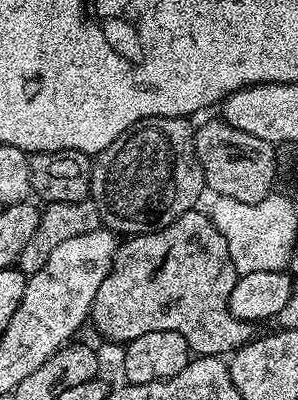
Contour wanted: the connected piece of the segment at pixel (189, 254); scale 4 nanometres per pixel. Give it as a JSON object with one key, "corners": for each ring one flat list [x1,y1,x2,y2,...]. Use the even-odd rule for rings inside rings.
{"corners":[[197,212,179,215,175,223,150,233,130,236,118,244,113,266,99,286,91,314,91,325,107,340,128,343,139,339,139,335,147,335,147,331,175,331,187,339,190,350,198,357,232,355,254,340,254,326,235,319,229,310,229,296,239,274,231,259,231,251,227,251,227,239,219,235,208,212]]}

